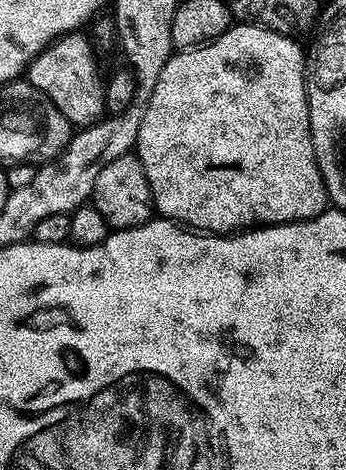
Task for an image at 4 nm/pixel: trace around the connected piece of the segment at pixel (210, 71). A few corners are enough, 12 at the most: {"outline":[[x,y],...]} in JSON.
{"outline":[[175,50],[134,153],[162,217],[230,236],[328,209],[305,50]]}

